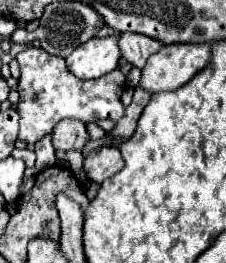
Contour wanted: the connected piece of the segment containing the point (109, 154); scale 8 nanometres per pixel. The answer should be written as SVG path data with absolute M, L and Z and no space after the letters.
M96 148L92 154L88 154L84 158L84 170L86 170L86 176L92 180L92 182L98 182L102 184L104 180L112 178L116 172L120 172L124 166L124 160L122 160L122 154L118 148Z

